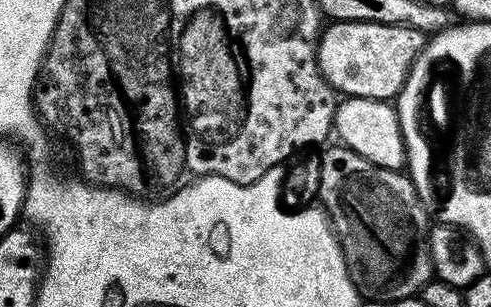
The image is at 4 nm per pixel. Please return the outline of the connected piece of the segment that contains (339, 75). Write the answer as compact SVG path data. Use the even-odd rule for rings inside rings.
M332 22L319 36L317 58L321 73L340 96L391 101L405 85L424 42L424 32L409 26Z

